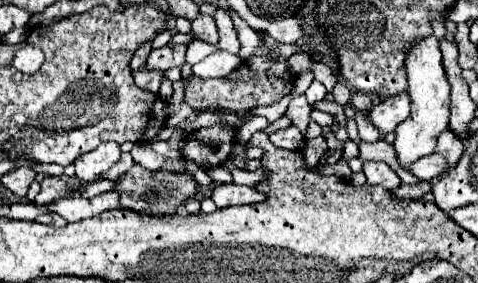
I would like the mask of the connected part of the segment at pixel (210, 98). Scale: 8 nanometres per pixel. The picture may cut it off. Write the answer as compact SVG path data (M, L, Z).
M265 38L265 46L267 46L267 50L277 52L275 62L267 60L267 58L251 56L251 58L247 58L245 64L239 64L239 68L233 70L225 78L201 80L201 78L193 76L189 82L185 82L183 102L189 104L191 108L211 108L211 106L215 106L221 112L235 112L237 116L243 116L243 118L255 106L279 102L283 96L287 96L293 90L293 84L295 84L295 76L287 70L287 58L295 52L301 52L301 48L279 44L273 38Z

